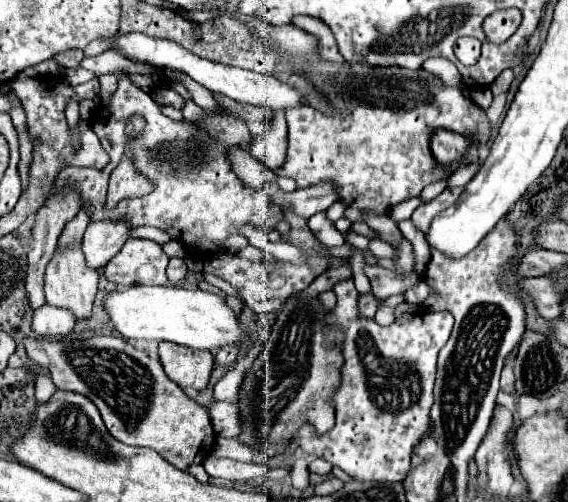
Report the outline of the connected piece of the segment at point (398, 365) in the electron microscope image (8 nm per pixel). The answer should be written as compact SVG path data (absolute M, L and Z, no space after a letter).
M348 278L348 280L340 280L334 288L334 294L338 298L334 310L330 314L326 314L326 326L332 326L336 330L342 330L344 332L344 344L342 344L342 356L344 356L344 366L340 368L340 386L334 390L332 394L332 406L334 406L334 412L336 412L336 426L330 430L330 432L324 432L324 434L318 434L318 430L312 426L312 424L302 424L300 432L298 432L298 438L300 438L300 448L312 456L312 458L322 458L334 466L340 466L348 476L352 476L354 480L386 480L386 482L404 482L408 472L410 472L410 458L412 458L412 452L414 448L420 444L420 440L424 436L430 434L430 408L432 408L432 402L434 402L434 380L436 380L436 360L438 360L438 352L442 350L442 346L446 344L446 340L450 338L450 332L452 332L452 326L454 326L454 318L450 316L450 312L428 312L428 310L422 310L422 312L416 312L412 318L408 320L396 320L392 322L388 328L376 324L372 318L364 318L358 310L358 290L354 288L354 280Z

